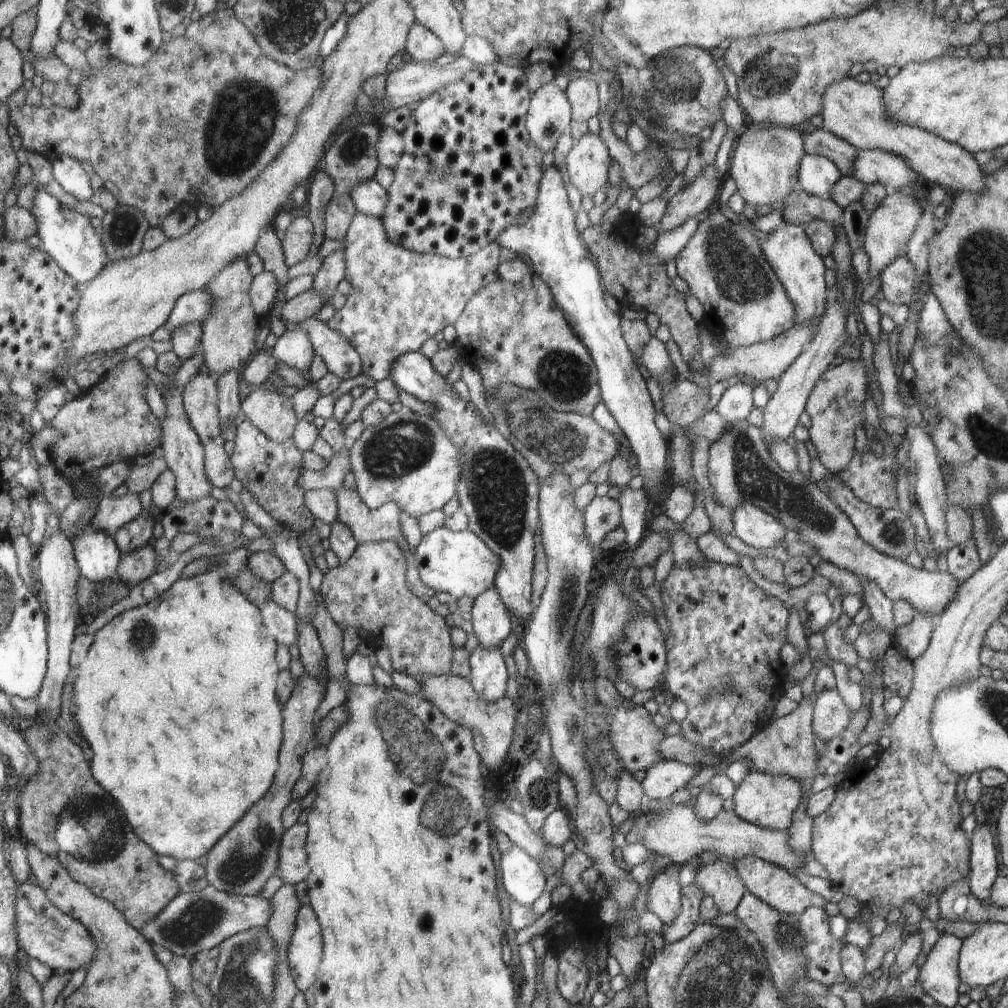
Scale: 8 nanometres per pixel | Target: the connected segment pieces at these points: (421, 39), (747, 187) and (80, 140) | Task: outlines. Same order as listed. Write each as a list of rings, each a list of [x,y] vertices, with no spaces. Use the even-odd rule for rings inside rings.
[[[416,23],[411,27],[410,36],[407,38],[406,52],[413,61],[428,63],[444,55],[446,50],[434,32]]]
[[[770,126],[770,128],[745,128],[735,140],[727,178],[735,184],[736,191],[745,203],[756,205],[772,204],[786,200],[796,190],[800,165],[807,156],[807,148],[802,146],[802,138],[796,130]]]
[[[221,6],[218,12],[208,14],[198,22],[189,22],[173,41],[166,42],[158,50],[152,64],[148,64],[148,66],[134,66],[116,58],[112,66],[91,68],[91,72],[84,75],[84,82],[82,82],[80,89],[82,104],[77,109],[67,109],[64,106],[55,105],[46,109],[43,105],[30,106],[26,104],[21,110],[10,111],[10,117],[17,128],[18,136],[21,138],[22,149],[28,153],[38,152],[42,156],[46,156],[52,163],[62,155],[72,156],[80,162],[88,160],[102,178],[104,188],[112,193],[118,202],[128,204],[128,206],[138,206],[140,210],[144,210],[146,218],[150,218],[152,227],[163,226],[164,222],[170,218],[170,214],[160,214],[160,212],[176,210],[180,206],[180,200],[190,200],[190,203],[197,207],[209,204],[216,210],[228,200],[244,193],[244,190],[247,190],[248,186],[251,186],[252,182],[255,182],[256,178],[260,176],[260,172],[266,170],[266,166],[280,154],[280,150],[288,145],[290,138],[296,132],[296,126],[299,126],[300,114],[310,104],[312,94],[320,86],[320,80],[322,80],[322,72],[316,66],[312,66],[308,70],[292,70],[284,63],[275,62],[264,53],[256,36],[235,18],[233,8]]]

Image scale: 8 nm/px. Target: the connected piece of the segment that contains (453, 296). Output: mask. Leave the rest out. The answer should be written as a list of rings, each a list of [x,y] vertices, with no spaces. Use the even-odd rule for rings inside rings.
[[[357,213],[350,224],[350,228],[343,240],[344,242],[344,254],[347,256],[347,271],[346,280],[351,285],[351,292],[346,295],[346,303],[344,306],[334,313],[334,316],[325,322],[326,326],[331,330],[338,331],[341,335],[346,336],[352,347],[358,352],[362,364],[362,375],[365,375],[375,381],[380,381],[383,378],[390,377],[392,374],[392,366],[395,362],[403,357],[404,354],[418,352],[418,348],[424,344],[424,340],[432,338],[436,332],[444,330],[448,324],[454,324],[456,320],[463,315],[463,311],[466,309],[467,304],[471,299],[479,293],[484,286],[488,286],[490,282],[494,282],[497,278],[498,266],[500,266],[500,246],[496,242],[491,245],[484,246],[483,250],[480,250],[477,254],[472,254],[472,256],[459,257],[459,258],[449,258],[438,254],[419,254],[418,252],[407,250],[406,247],[399,246],[398,244],[392,242],[388,239],[387,230],[381,219],[375,216],[366,216],[366,214]]]

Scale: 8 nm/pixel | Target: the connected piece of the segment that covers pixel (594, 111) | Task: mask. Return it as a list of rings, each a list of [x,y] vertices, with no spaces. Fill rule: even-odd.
[[[576,78],[570,81],[565,90],[571,107],[571,119],[576,122],[588,122],[597,116],[599,111],[599,96],[596,79]]]

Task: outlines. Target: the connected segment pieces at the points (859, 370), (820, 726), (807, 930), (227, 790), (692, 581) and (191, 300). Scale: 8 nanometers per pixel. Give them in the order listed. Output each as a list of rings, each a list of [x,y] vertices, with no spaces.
[[[846,359],[846,362],[826,370],[810,392],[805,412],[812,419],[810,442],[814,444],[818,460],[831,474],[844,472],[854,458],[855,431],[864,424],[861,411],[869,391],[864,363],[859,359]]]
[[[824,688],[813,703],[812,732],[815,738],[829,741],[848,730],[851,721],[848,714],[838,690]]]
[[[809,908],[798,918],[800,936],[804,940],[802,950],[808,958],[808,970],[802,973],[814,983],[843,988],[847,985],[847,979],[842,974],[840,952],[845,943],[831,935],[831,918],[825,908]]]
[[[216,571],[198,574],[193,578],[182,578],[154,601],[138,608],[132,608],[115,617],[101,631],[85,661],[74,668],[73,679],[76,696],[76,719],[86,741],[94,751],[92,760],[93,774],[104,789],[122,804],[128,814],[127,821],[133,830],[148,846],[162,855],[184,860],[199,860],[208,856],[214,846],[232,830],[232,826],[244,816],[244,812],[258,802],[272,784],[274,772],[278,768],[278,750],[282,744],[282,708],[276,702],[276,642],[266,634],[267,626],[258,607],[232,586],[230,580],[224,580]]]
[[[704,560],[702,564],[696,566],[676,566],[674,564],[668,574],[668,578],[662,584],[662,606],[664,606],[664,617],[668,618],[668,625],[670,628],[666,630],[668,634],[668,654],[672,654],[672,662],[668,662],[668,688],[674,694],[674,700],[678,699],[680,702],[686,704],[688,714],[686,718],[680,722],[680,736],[684,736],[685,740],[698,744],[703,747],[714,749],[716,753],[736,751],[737,748],[744,745],[744,742],[751,741],[753,737],[760,731],[760,726],[766,724],[766,720],[770,720],[776,702],[780,700],[782,692],[785,692],[786,686],[786,666],[780,660],[780,650],[786,644],[786,620],[788,620],[788,612],[782,606],[782,602],[772,595],[767,595],[762,591],[752,580],[747,576],[739,565],[724,565],[718,562]]]
[[[206,290],[190,292],[180,298],[168,325],[156,332],[153,340],[174,342],[174,332],[180,326],[186,328],[188,324],[194,324],[194,322],[204,324],[210,312],[212,312],[212,296]]]

